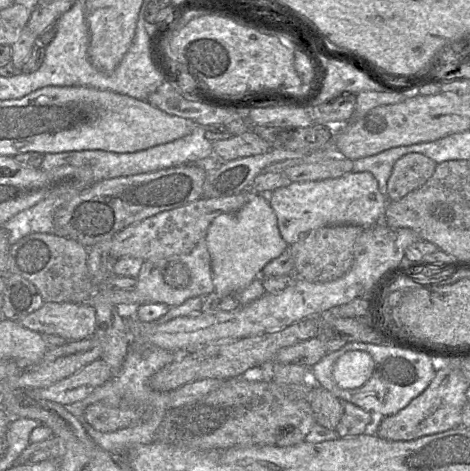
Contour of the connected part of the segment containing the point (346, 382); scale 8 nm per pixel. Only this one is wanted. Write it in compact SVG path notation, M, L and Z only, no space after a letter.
M353 351L333 365L331 375L334 382L342 388L358 388L370 379L373 371L372 356L363 351Z

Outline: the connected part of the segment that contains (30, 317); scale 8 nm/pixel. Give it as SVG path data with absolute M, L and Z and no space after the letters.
M44 302L38 310L14 321L18 321L18 323L24 327L42 335L59 336L67 341L76 341L93 337L97 327L95 309L92 304L88 302Z

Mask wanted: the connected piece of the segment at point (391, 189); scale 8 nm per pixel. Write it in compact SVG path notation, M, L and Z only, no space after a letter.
M408 153L399 158L387 182L388 201L399 200L421 187L434 173L437 164L422 153Z

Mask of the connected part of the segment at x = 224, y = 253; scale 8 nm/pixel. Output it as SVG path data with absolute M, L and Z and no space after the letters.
M252 193L251 198L238 211L217 216L208 228L206 242L211 256L214 291L220 296L245 289L261 275L266 264L282 255L289 246L280 234L268 195L260 193Z

